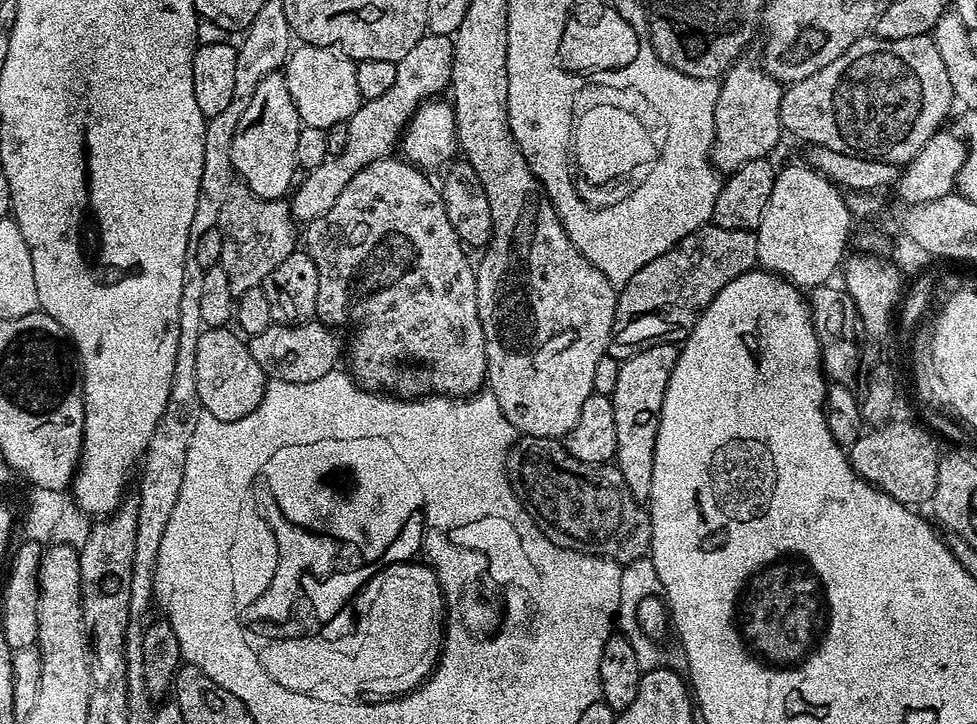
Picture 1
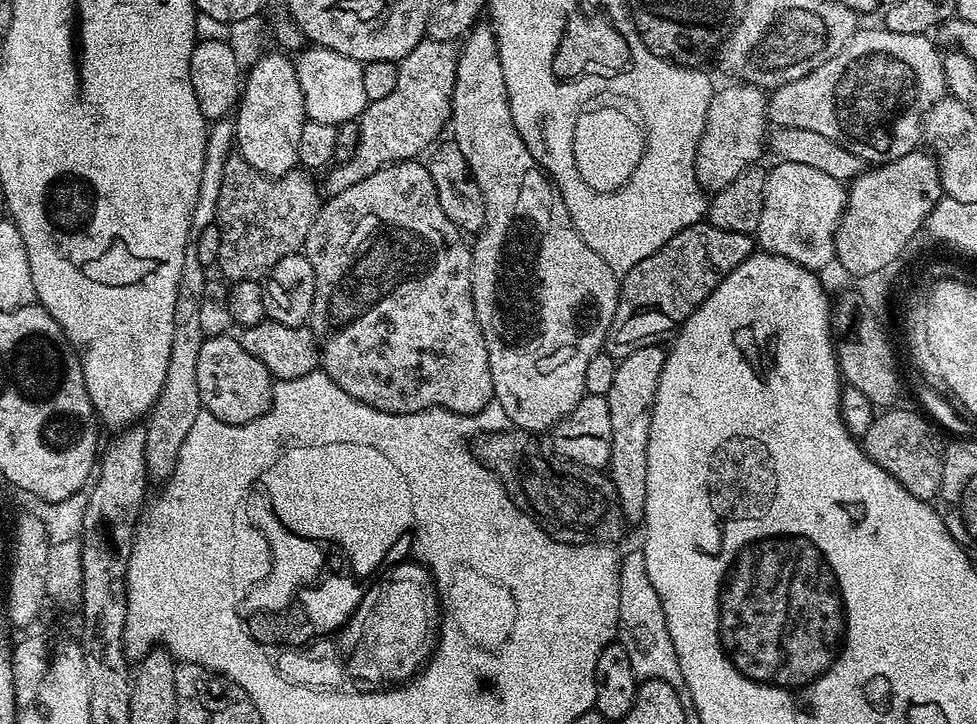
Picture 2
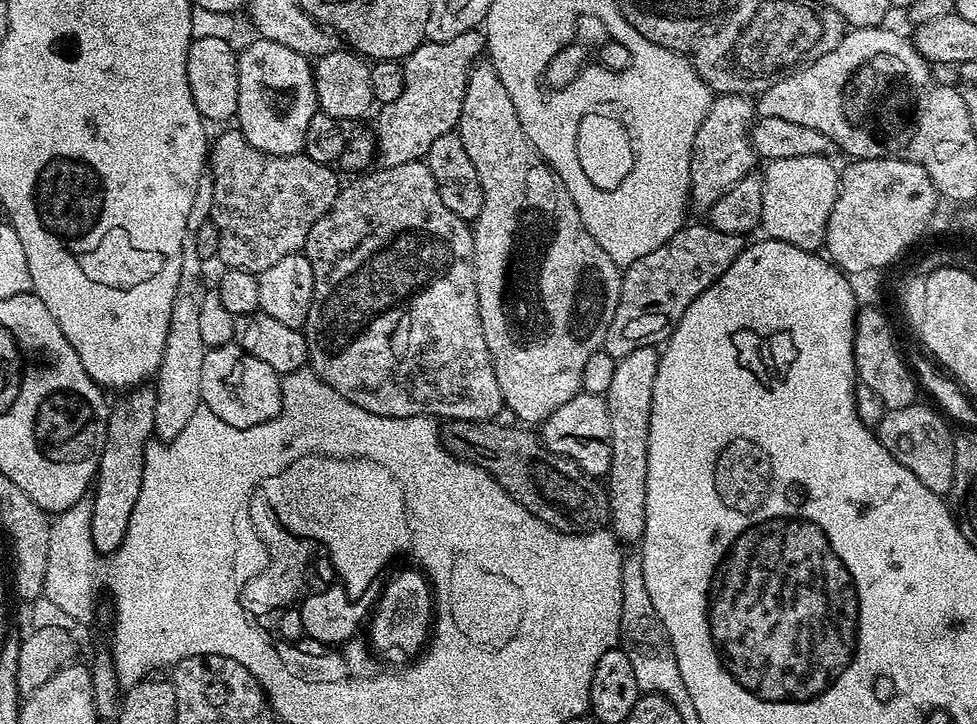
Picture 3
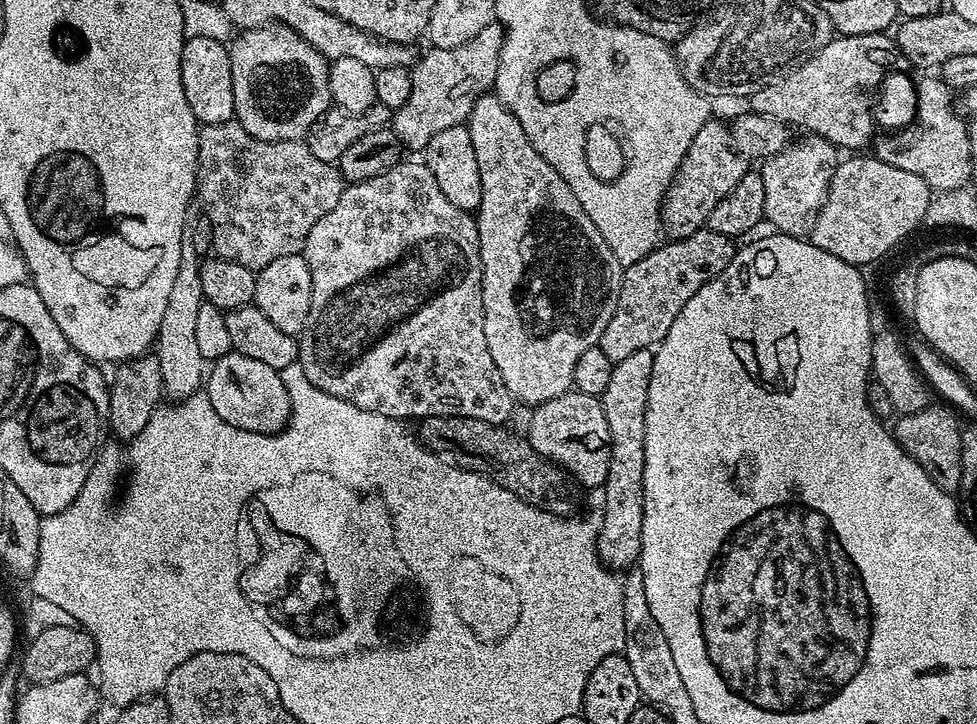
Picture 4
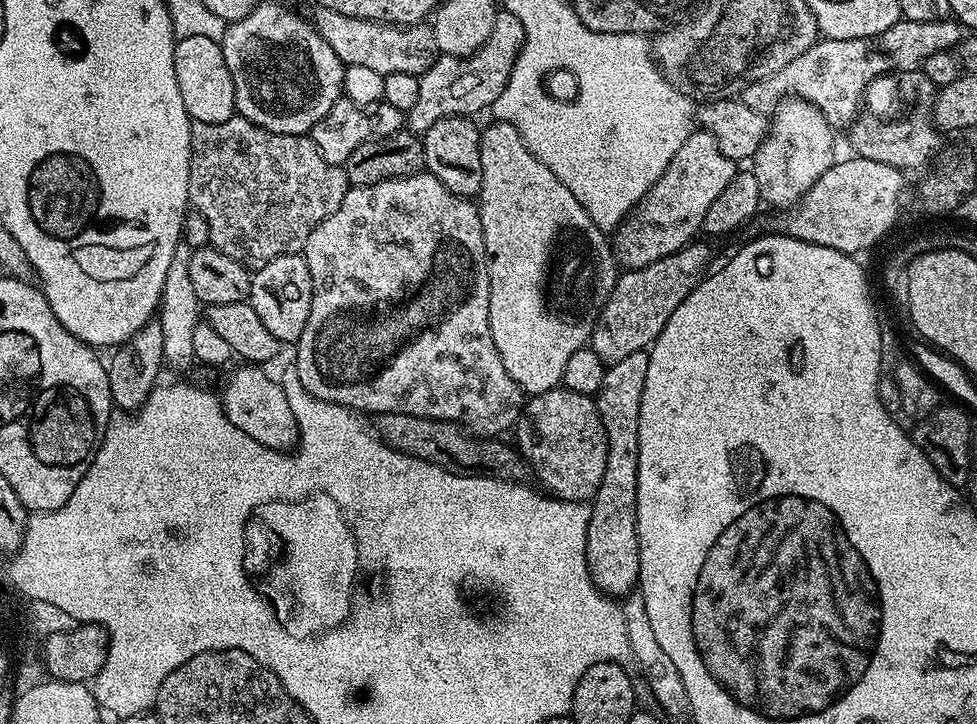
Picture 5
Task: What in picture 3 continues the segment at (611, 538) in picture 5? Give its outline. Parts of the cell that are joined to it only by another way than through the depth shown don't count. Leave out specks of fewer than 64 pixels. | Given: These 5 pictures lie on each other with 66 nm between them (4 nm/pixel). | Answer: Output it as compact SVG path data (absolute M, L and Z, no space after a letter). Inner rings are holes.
M639 348L631 354L626 354L616 362L614 379L610 382L610 390L606 393L608 413L610 414L610 470L606 477L608 493L607 519L612 519L610 531L621 545L639 545L646 530L646 478L648 477L648 435L650 434L650 402L654 394L654 374L658 374L660 352L656 348Z

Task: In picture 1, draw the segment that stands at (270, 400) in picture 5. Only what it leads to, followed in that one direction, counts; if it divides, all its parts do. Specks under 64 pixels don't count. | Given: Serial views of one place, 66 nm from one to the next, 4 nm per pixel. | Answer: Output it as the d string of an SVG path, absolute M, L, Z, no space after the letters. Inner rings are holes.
M231 327L203 329L197 346L197 388L203 411L226 422L246 418L246 414L250 414L258 402L262 402L265 387L266 377L262 366L254 362L247 343Z

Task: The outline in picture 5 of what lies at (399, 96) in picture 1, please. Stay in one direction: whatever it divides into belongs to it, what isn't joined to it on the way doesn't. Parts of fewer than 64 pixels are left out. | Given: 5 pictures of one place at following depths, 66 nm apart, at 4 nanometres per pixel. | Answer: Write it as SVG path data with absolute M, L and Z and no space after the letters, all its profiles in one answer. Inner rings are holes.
M506 10L497 11L494 18L494 30L490 30L490 38L486 38L486 42L475 54L466 57L437 55L436 61L419 76L418 99L406 113L407 127L417 134L422 134L426 130L430 130L430 126L434 126L434 122L441 120L443 116L466 116L472 118L477 115L475 112L480 112L483 108L484 111L491 109L492 105L496 103L498 94L502 94L523 45L524 31L522 30L522 22L518 22L518 18L514 18L514 14L510 14Z

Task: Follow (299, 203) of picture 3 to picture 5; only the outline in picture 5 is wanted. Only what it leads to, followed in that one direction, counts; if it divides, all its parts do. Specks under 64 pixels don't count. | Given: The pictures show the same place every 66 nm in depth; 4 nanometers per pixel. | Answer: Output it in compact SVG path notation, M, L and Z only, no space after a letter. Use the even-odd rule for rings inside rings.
M239 114L231 116L226 122L202 122L193 123L192 133L190 134L190 146L192 147L192 157L190 158L190 178L188 179L188 199L191 207L206 218L206 226L210 226L210 244L222 254L234 258L249 270L255 270L266 266L279 256L295 256L303 253L306 246L306 238L310 238L312 231L319 226L338 206L342 206L342 198L350 187L348 183L348 173L341 165L326 162L322 154L318 154L318 146L314 146L311 135L291 136L290 134L274 134L264 128L260 128L254 122L250 122L245 116Z

